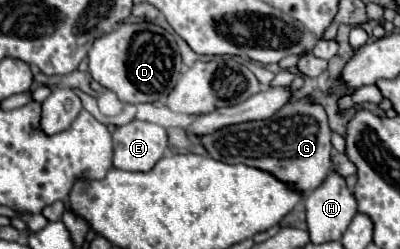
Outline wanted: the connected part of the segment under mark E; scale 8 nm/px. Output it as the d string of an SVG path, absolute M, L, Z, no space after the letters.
M130 122L112 132L114 168L130 172L150 172L166 154L166 130L150 122Z

